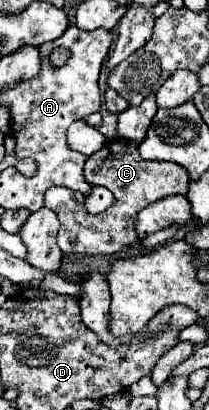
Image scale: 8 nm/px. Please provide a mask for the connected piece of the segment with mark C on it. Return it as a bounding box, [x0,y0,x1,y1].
[46,139,190,255]

